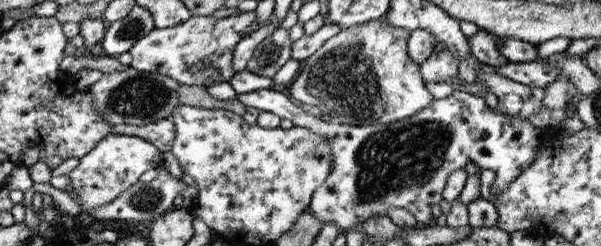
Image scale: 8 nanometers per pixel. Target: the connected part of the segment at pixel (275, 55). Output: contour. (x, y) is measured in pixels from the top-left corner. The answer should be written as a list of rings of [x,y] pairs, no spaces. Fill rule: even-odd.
[[[276,28],[272,36],[264,38],[264,41],[258,44],[245,70],[266,78],[274,77],[278,68],[290,60],[291,44],[289,32],[284,28]]]

